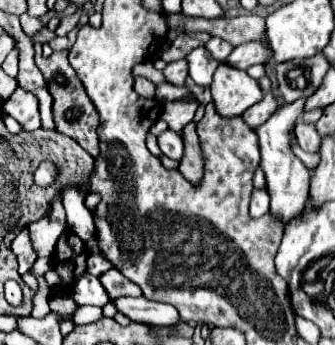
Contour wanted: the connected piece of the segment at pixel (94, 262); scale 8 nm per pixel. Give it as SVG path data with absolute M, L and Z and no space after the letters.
M90 253L88 255L88 273L90 275L96 275L96 277L100 277L104 271L108 271L112 265L102 257L102 255L94 255L94 253Z

